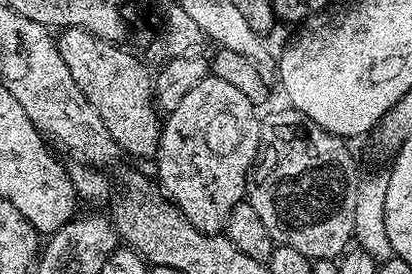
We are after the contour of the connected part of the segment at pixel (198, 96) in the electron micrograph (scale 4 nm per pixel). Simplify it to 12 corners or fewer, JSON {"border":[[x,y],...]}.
{"border":[[209,76],[166,115],[158,185],[218,235],[259,157],[256,103]]}

